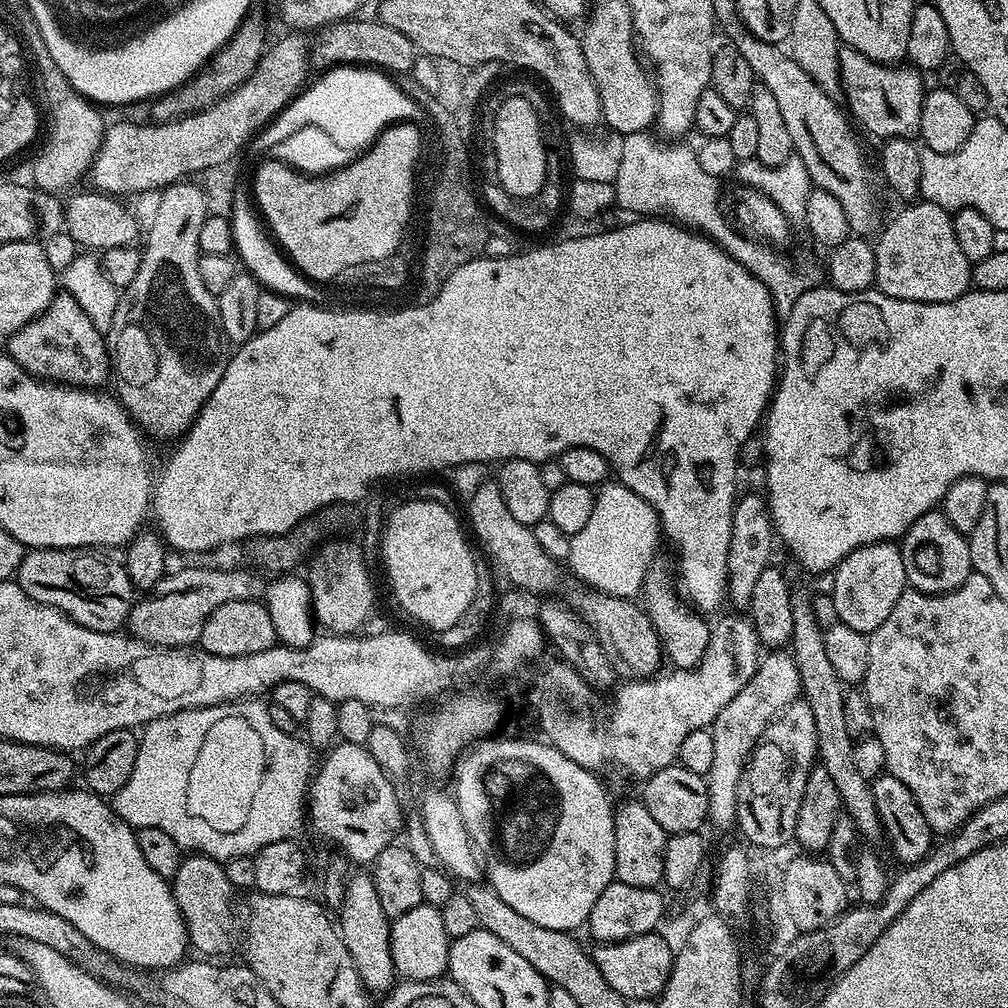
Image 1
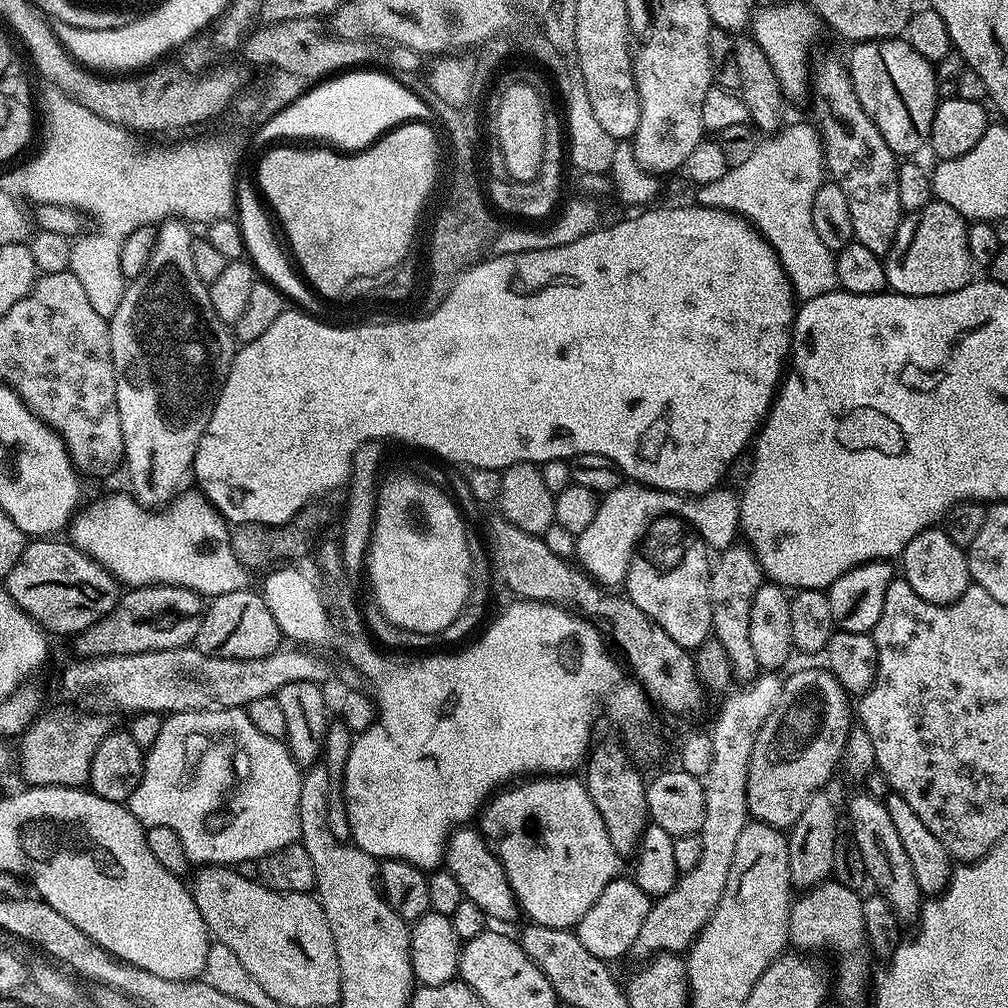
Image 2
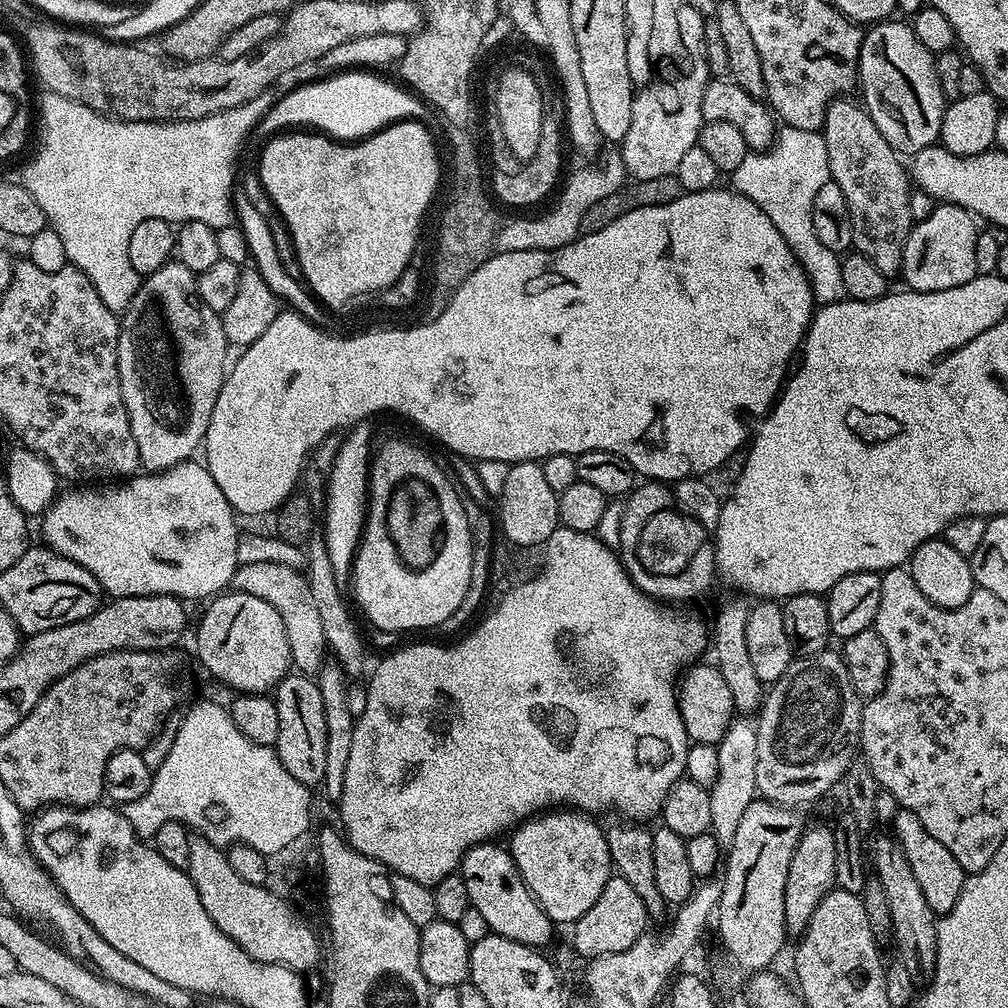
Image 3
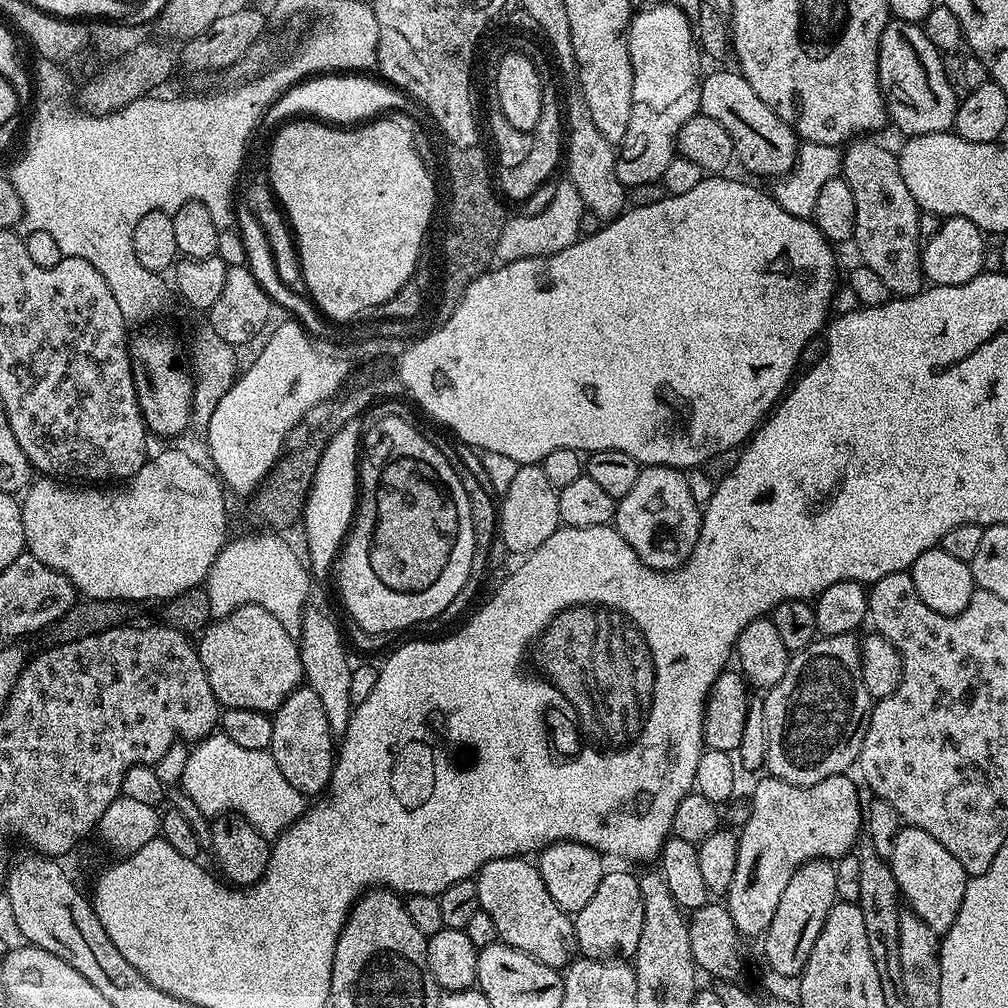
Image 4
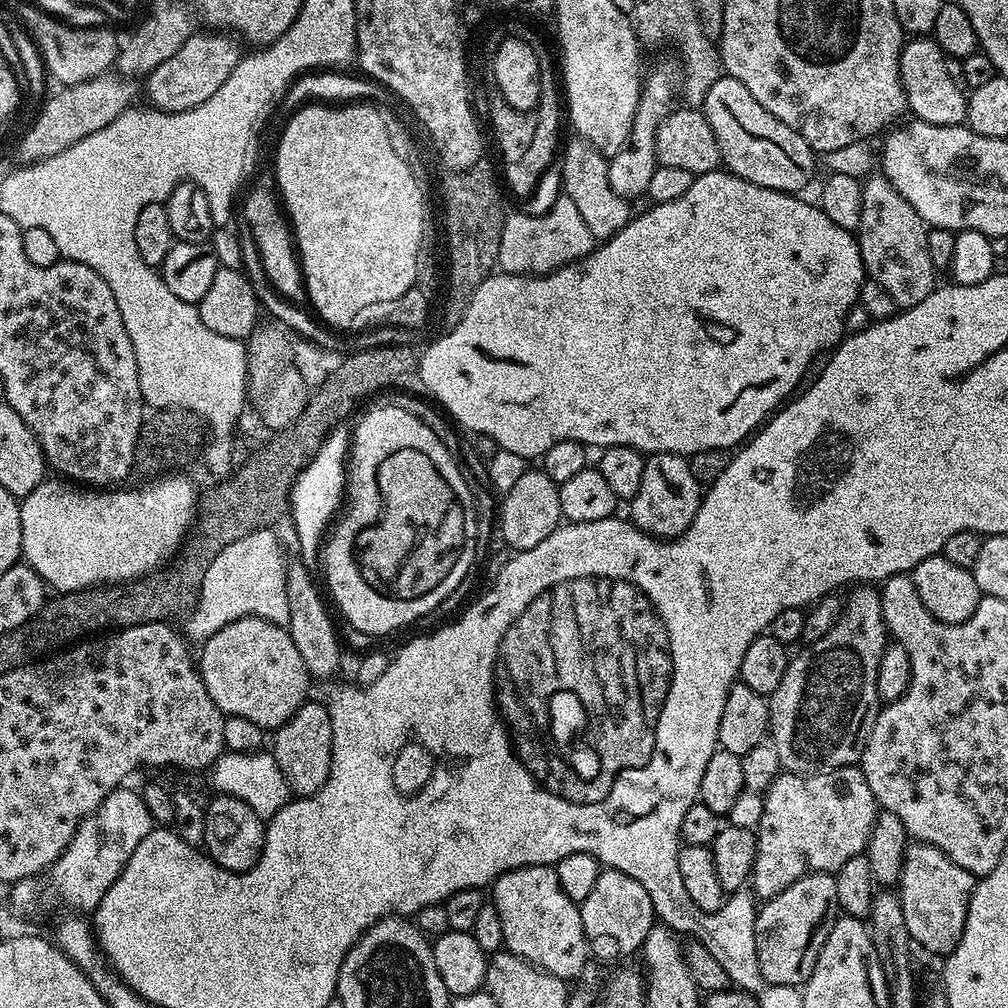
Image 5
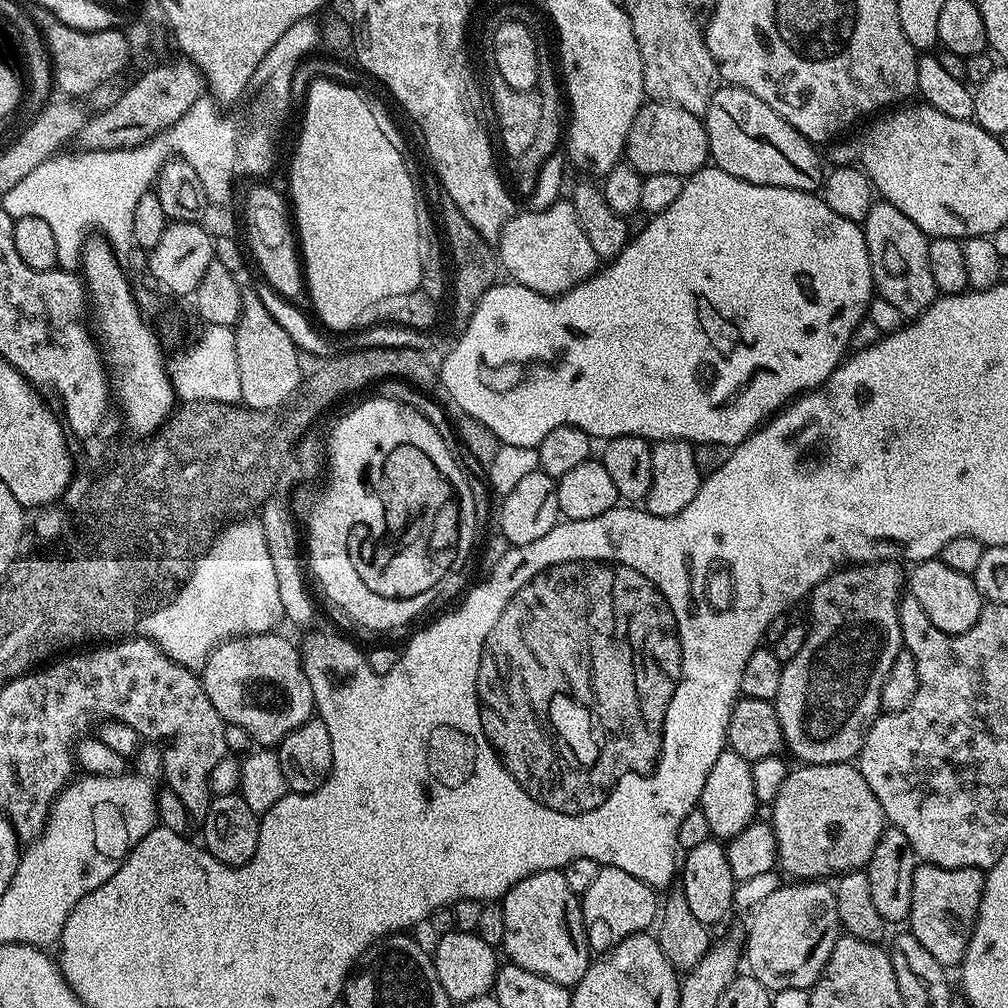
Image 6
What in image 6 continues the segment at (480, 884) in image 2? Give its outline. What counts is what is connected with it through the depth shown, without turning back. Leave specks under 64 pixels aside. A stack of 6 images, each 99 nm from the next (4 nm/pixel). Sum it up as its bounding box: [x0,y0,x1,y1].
[502,870,590,986]

